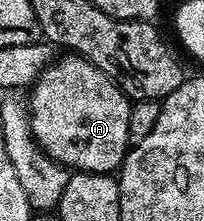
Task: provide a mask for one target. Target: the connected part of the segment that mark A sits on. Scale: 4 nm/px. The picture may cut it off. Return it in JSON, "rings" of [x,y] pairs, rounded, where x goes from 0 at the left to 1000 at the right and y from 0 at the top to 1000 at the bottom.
{"rings":[[[299,244],[235,290],[196,344],[162,367],[132,434],[142,548],[181,656],[260,724],[314,742],[343,769],[387,778],[505,778],[554,787],[613,729],[613,692],[632,683],[632,593],[623,552],[642,534],[637,448],[593,412],[569,371],[505,317],[485,317],[446,281],[397,253]]]}

